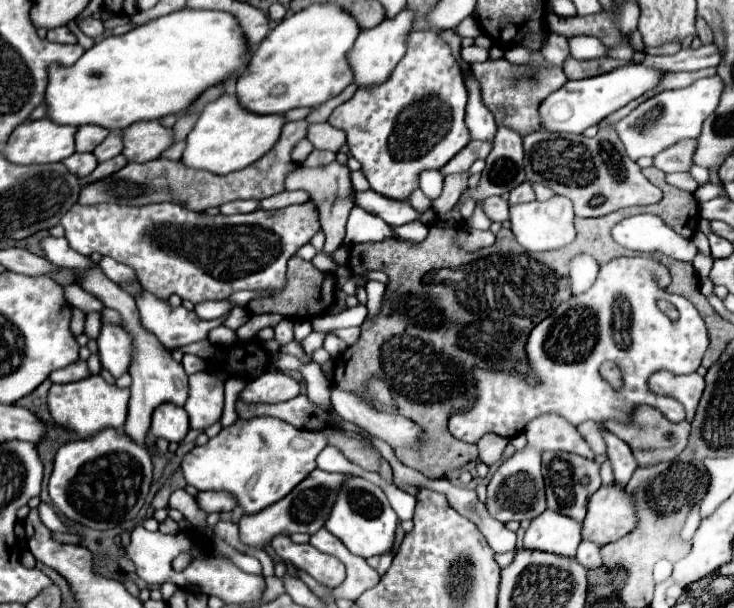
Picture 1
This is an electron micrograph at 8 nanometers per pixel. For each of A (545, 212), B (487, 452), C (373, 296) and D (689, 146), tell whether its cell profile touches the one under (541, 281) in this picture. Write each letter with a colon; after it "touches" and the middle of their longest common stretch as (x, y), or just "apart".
A: touches (546, 250)
B: touches (477, 453)
C: touches (380, 307)
D: touches (659, 169)

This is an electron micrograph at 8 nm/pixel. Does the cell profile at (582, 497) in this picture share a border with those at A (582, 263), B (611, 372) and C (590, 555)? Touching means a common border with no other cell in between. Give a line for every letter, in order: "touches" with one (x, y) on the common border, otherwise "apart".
A: apart
B: apart
C: apart

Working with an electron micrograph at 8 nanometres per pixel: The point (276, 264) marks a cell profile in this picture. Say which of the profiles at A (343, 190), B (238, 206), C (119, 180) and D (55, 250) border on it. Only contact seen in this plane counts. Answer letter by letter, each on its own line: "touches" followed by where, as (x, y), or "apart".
A: touches (317, 212)
B: touches (239, 213)
C: touches (143, 205)
D: touches (73, 249)

